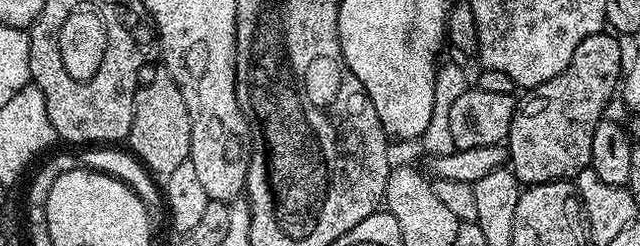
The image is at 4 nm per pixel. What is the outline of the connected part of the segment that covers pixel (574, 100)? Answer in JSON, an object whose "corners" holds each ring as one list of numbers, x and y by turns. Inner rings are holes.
{"corners":[[609,31,587,35,575,47,575,55,564,71,539,87,553,101,540,101,533,97,537,95,529,95,514,108,507,138,507,161,522,186,573,179,589,165,595,127,606,116,605,108,613,93,615,97,618,92,623,77,621,45,616,40,620,41]]}

